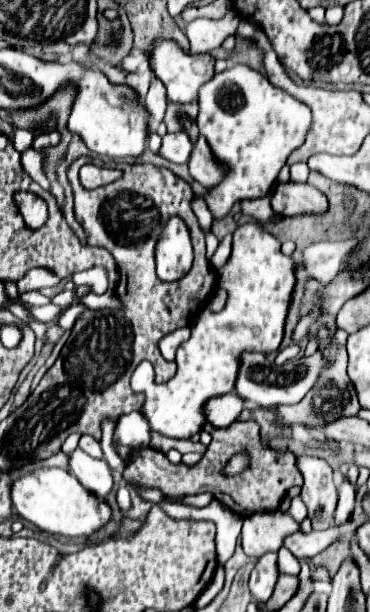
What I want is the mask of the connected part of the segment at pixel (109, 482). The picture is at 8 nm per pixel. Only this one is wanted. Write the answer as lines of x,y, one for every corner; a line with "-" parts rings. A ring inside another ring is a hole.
75,448
69,454
69,472
93,494
97,496
105,496
111,486
113,486
113,478
111,478
111,470
107,466
105,460
95,460
91,456
87,456
81,448

